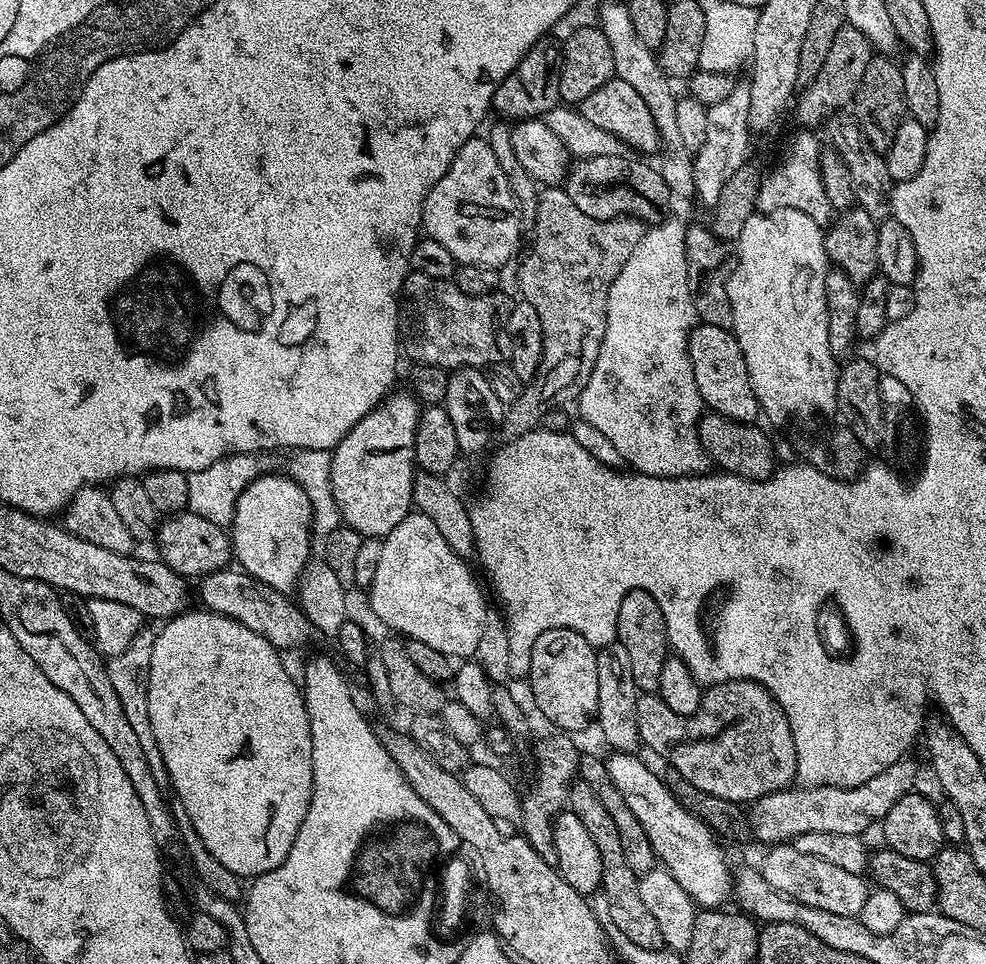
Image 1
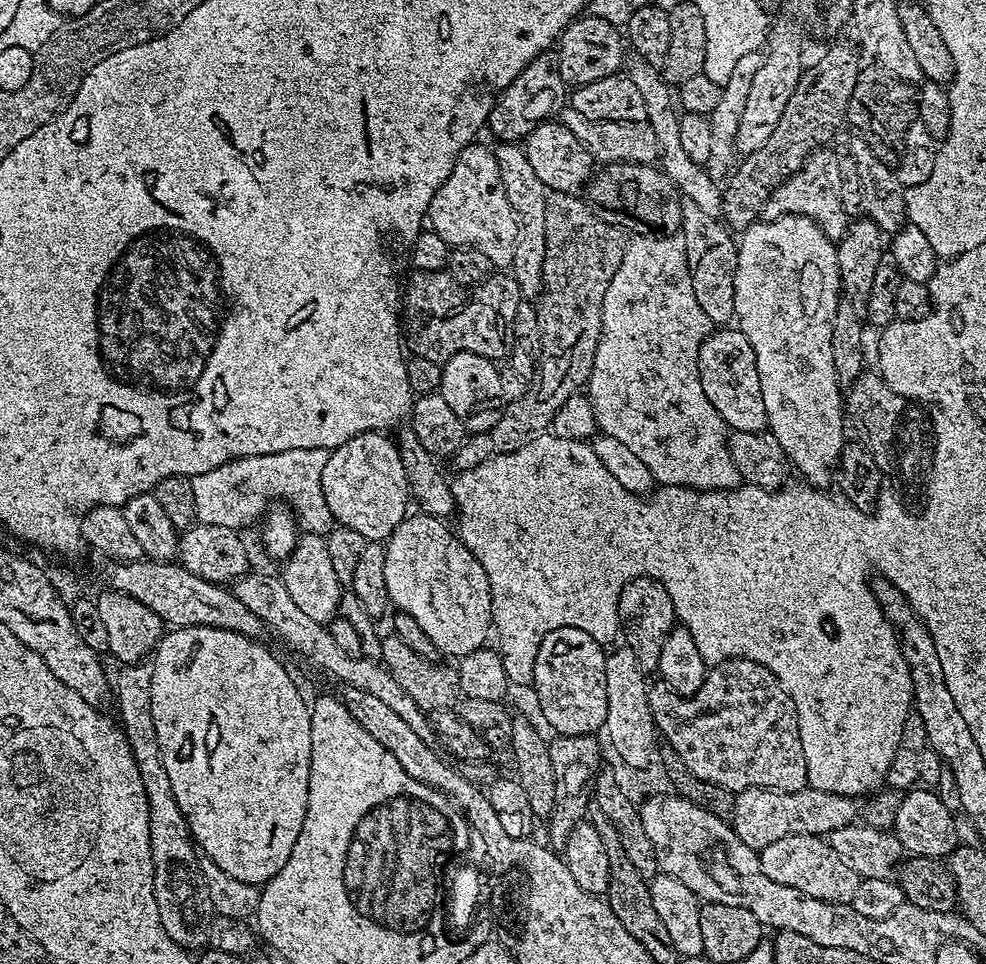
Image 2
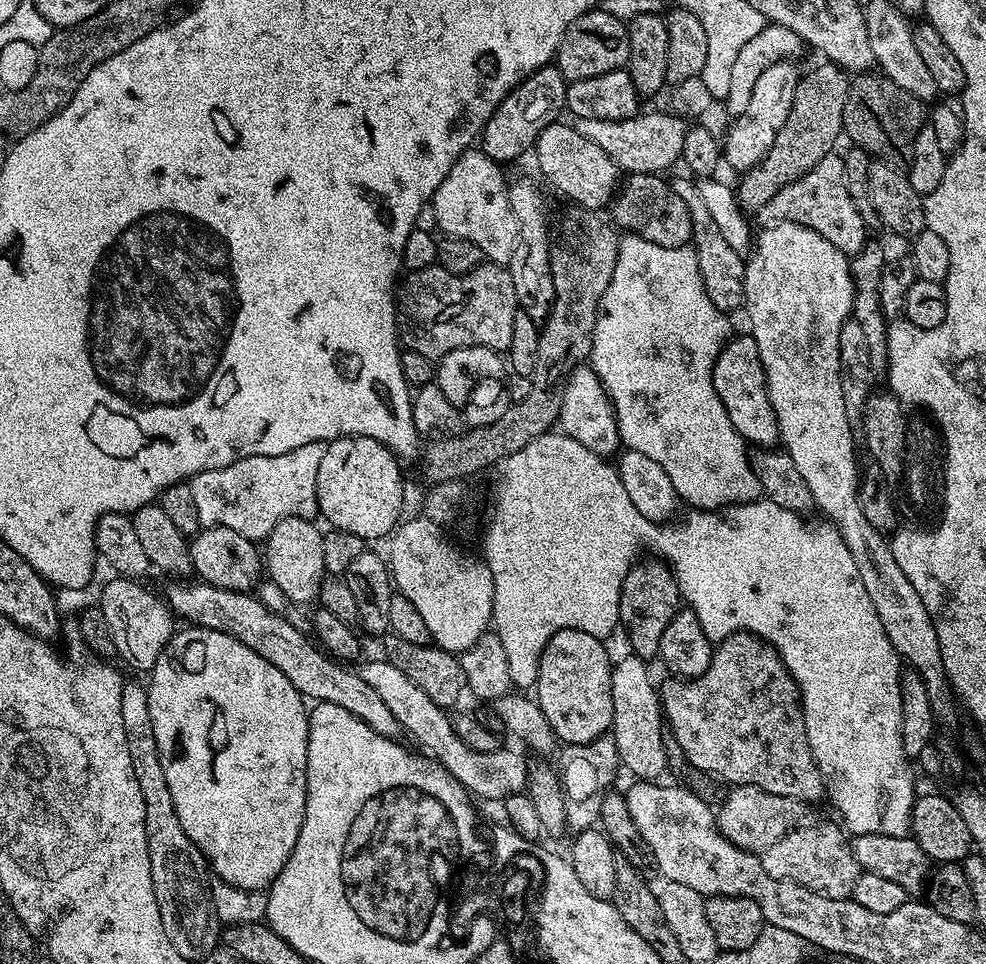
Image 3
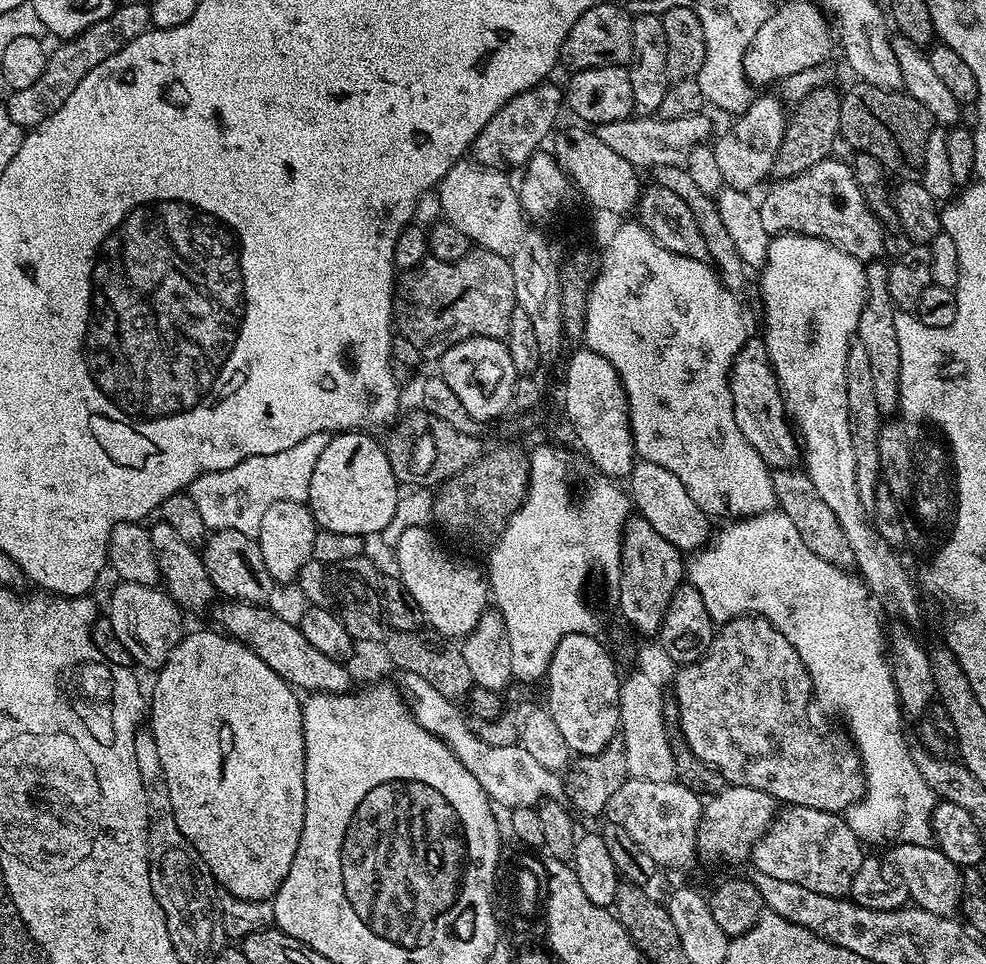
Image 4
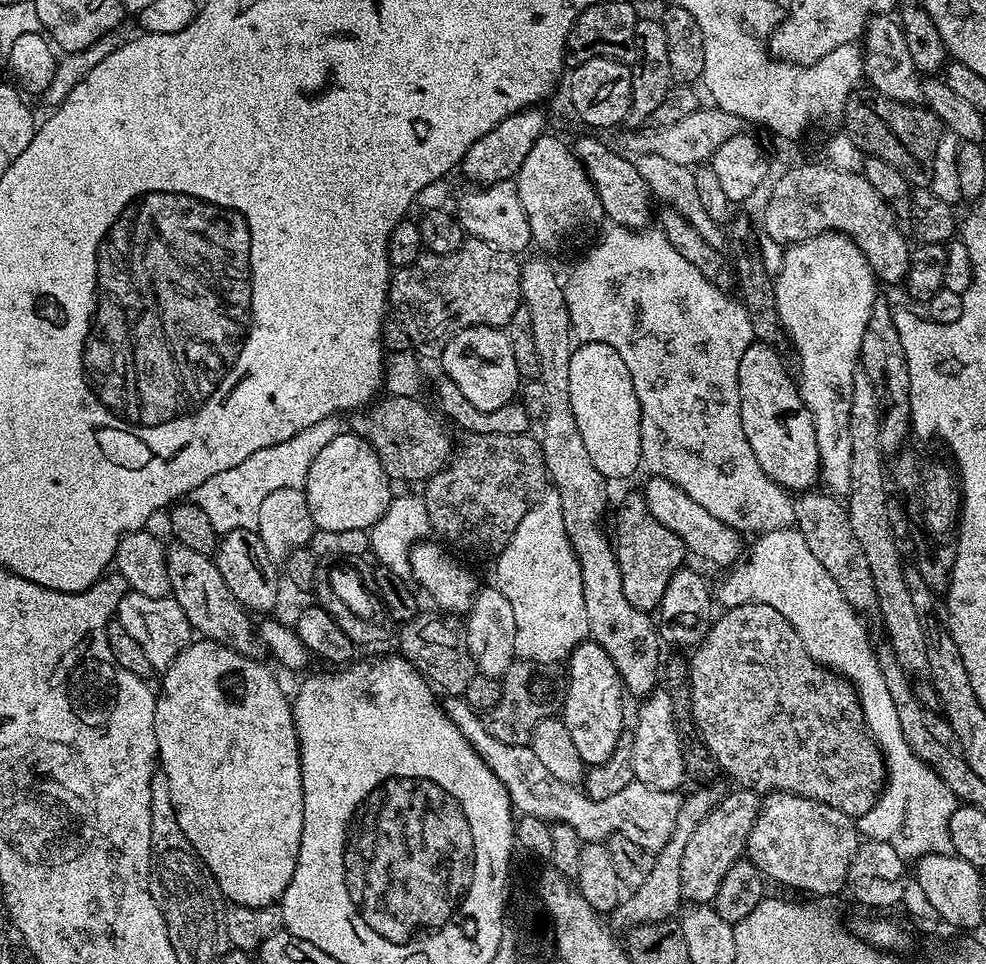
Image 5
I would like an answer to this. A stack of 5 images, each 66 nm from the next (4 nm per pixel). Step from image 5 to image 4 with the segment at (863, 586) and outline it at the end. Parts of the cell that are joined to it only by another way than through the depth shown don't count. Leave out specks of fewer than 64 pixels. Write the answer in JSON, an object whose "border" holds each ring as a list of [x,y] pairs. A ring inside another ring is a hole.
{"border":[[[796,466],[778,468],[772,472],[772,481],[779,511],[785,512],[790,522],[794,522],[804,545],[826,562],[845,570],[851,569],[854,561],[850,542],[846,540],[838,518],[834,518],[834,510],[830,510],[830,506],[826,506],[818,490],[814,490],[814,482],[810,482],[808,473]]]}

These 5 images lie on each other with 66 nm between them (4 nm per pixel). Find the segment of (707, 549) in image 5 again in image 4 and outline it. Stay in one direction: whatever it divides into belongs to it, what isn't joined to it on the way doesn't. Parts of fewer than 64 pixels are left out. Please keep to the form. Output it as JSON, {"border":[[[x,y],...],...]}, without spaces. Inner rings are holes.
{"border":[[[637,459],[632,472],[626,477],[626,488],[635,511],[642,518],[646,518],[646,522],[650,522],[650,526],[654,526],[654,530],[658,530],[658,534],[666,538],[666,542],[679,548],[681,553],[693,553],[709,543],[709,516],[700,509],[698,502],[694,502],[694,498],[690,498],[690,494],[686,494],[686,486],[682,486],[682,481],[676,475],[670,474],[666,466]]]}

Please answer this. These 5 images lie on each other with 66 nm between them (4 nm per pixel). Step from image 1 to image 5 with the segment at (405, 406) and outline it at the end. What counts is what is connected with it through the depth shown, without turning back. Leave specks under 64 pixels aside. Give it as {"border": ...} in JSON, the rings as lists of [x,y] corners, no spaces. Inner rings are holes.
{"border":[[[351,430],[341,431],[334,442],[330,442],[320,451],[318,458],[314,458],[310,466],[310,474],[303,477],[302,487],[310,506],[310,518],[319,530],[371,530],[382,518],[382,514],[386,514],[388,504],[394,497],[393,485],[384,473],[378,454]]]}

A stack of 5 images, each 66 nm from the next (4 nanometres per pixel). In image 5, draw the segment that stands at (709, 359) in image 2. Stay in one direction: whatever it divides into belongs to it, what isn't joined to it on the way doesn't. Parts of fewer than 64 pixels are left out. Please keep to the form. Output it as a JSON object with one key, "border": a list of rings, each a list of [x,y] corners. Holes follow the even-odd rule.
{"border":[[[753,342],[738,362],[742,430],[746,430],[746,442],[750,442],[750,450],[754,450],[754,458],[765,474],[789,493],[799,494],[815,489],[820,480],[818,442],[797,381],[788,377],[788,368],[776,352],[771,344]]]}

